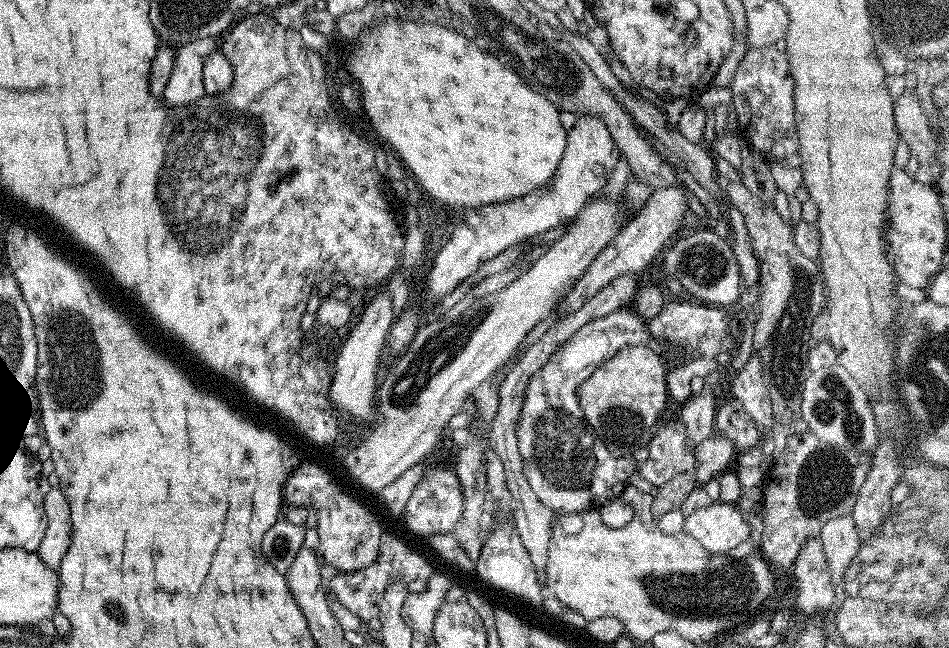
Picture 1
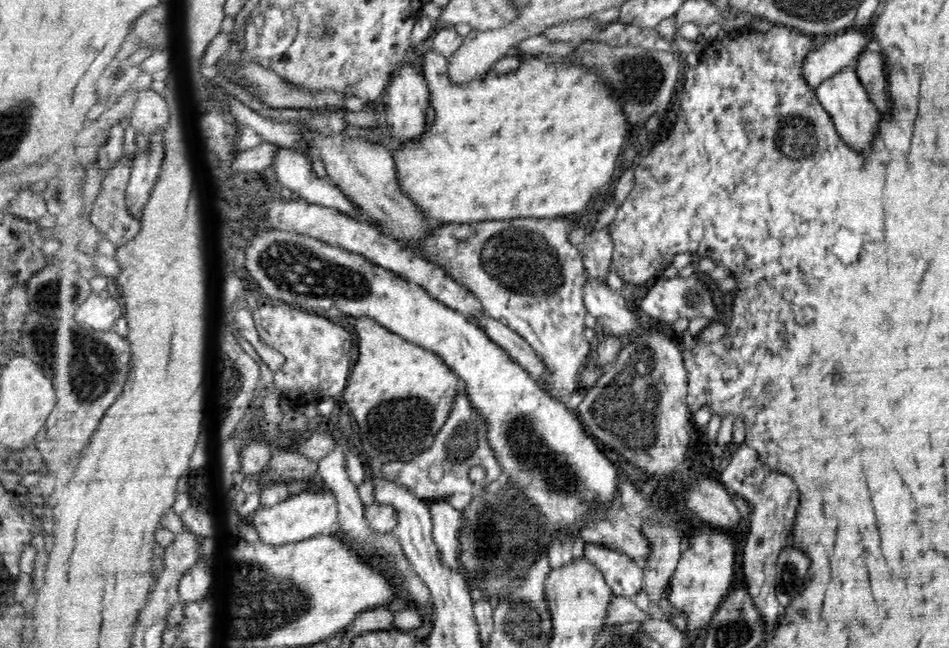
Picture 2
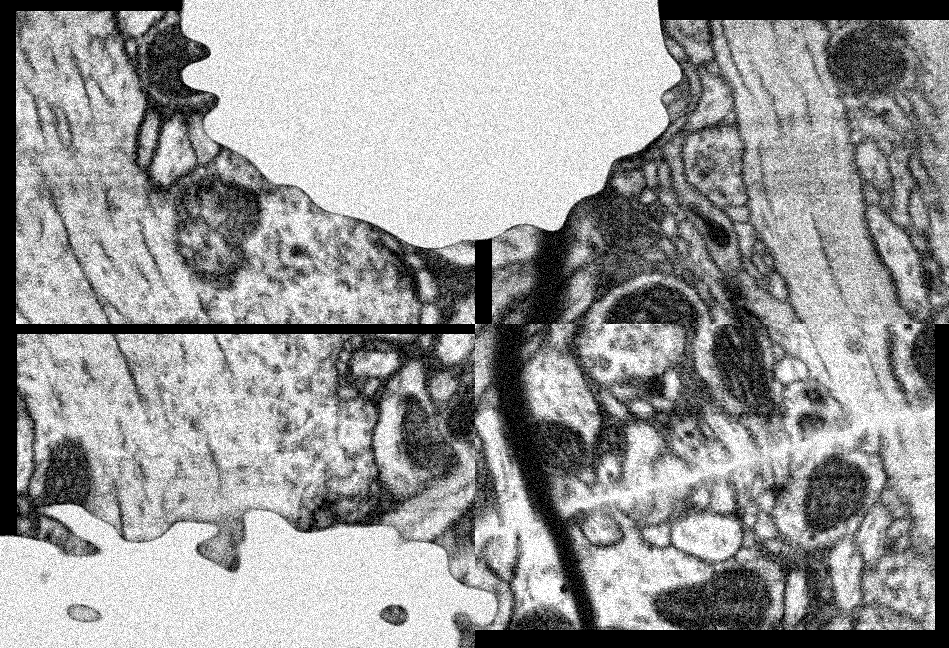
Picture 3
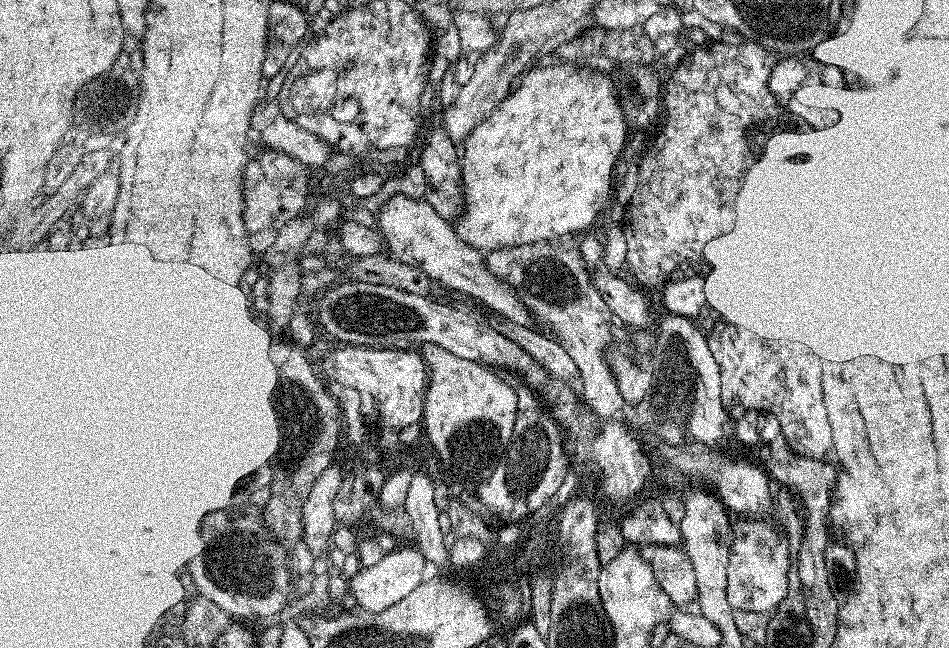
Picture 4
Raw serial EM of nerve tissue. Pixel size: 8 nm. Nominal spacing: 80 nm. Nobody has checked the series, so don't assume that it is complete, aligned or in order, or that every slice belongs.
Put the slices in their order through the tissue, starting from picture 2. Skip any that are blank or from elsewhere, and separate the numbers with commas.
2, 4, 3, 1

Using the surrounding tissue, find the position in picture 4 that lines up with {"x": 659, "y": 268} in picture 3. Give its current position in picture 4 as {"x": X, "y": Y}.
{"x": 353, "y": 282}

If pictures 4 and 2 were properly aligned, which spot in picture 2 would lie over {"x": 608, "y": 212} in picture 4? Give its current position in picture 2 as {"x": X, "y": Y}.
{"x": 605, "y": 203}

